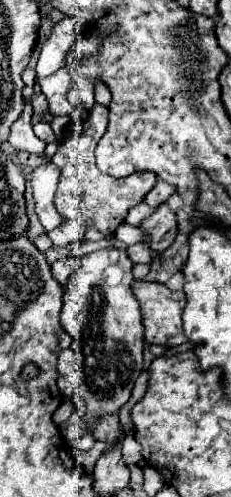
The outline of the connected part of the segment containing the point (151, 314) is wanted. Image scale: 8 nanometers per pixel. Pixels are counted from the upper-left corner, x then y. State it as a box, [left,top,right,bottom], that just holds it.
[131,280,189,346]

